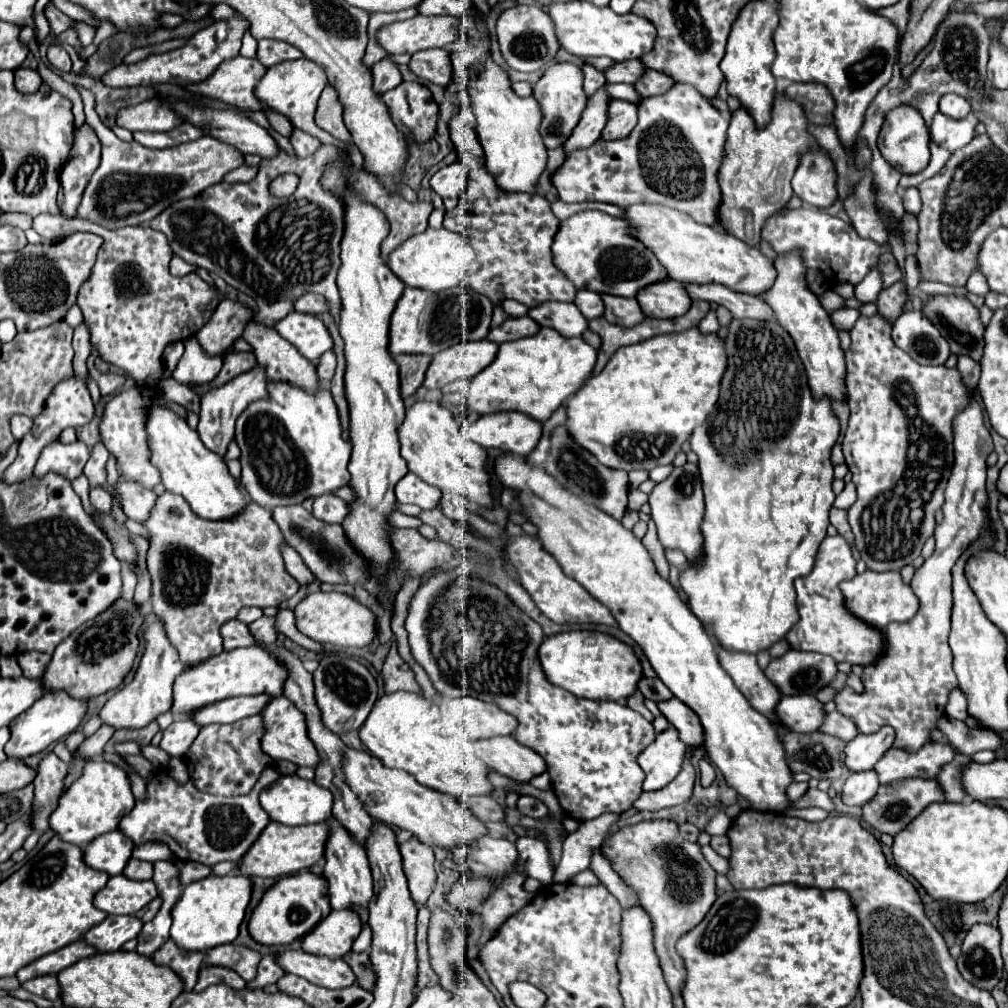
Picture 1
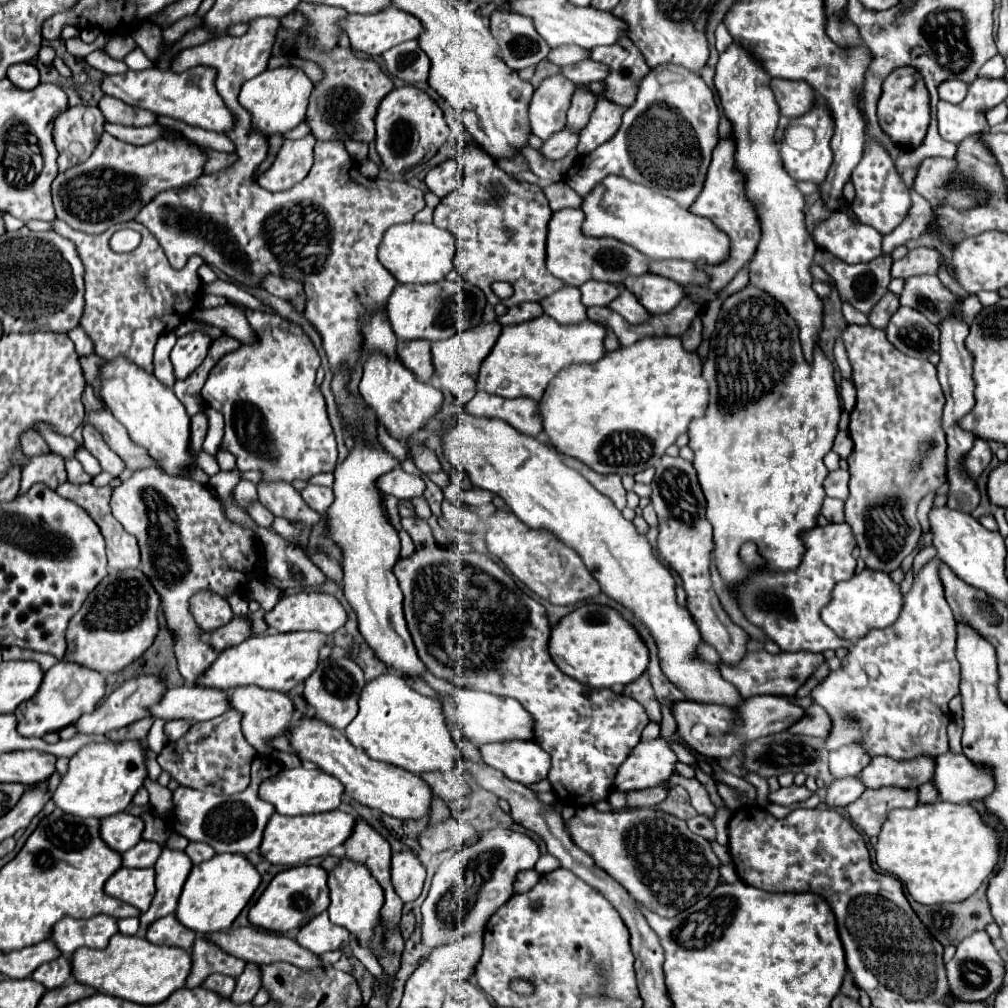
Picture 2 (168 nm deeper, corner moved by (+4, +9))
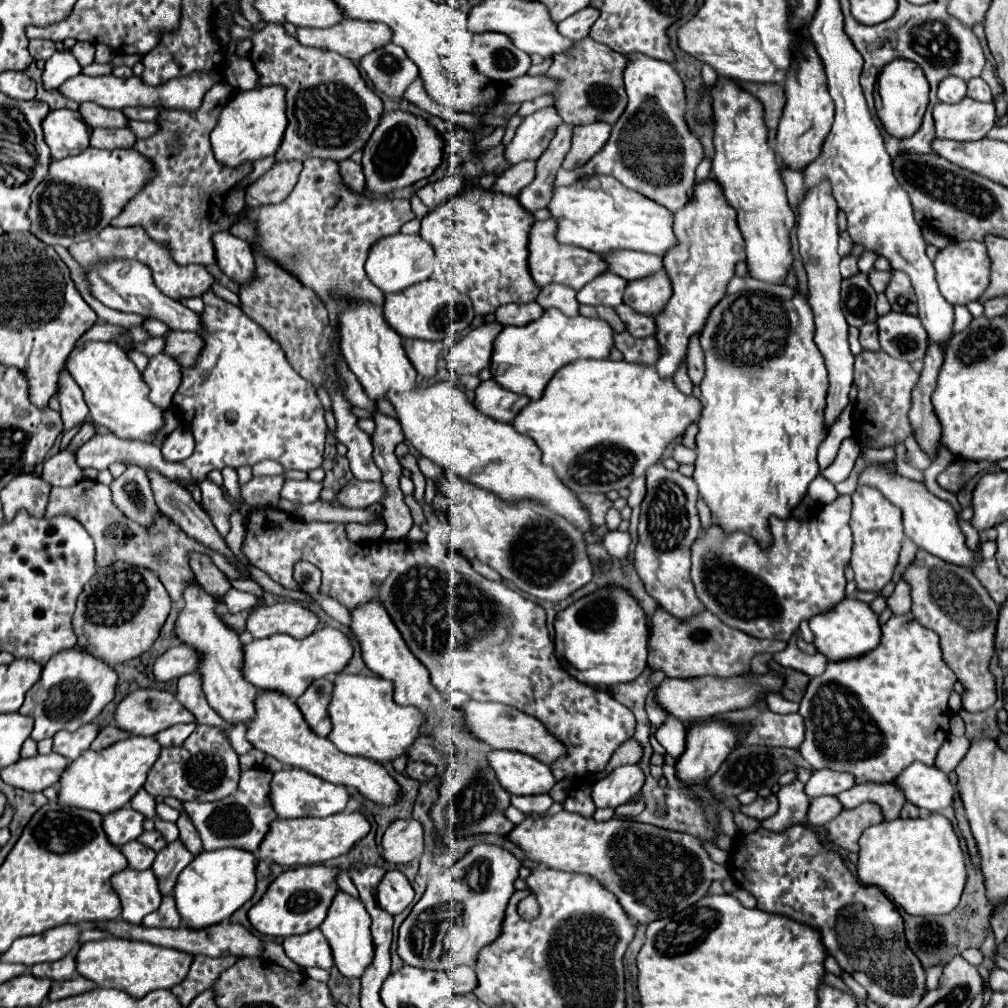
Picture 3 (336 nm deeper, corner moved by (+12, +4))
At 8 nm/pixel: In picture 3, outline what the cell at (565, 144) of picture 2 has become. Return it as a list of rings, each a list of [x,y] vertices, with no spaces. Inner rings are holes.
[[[524,160],[524,162],[518,162],[518,164],[510,166],[510,168],[498,178],[498,182],[492,186],[492,190],[518,196],[520,190],[534,180],[534,176],[536,176],[536,160],[530,160],[530,162]]]

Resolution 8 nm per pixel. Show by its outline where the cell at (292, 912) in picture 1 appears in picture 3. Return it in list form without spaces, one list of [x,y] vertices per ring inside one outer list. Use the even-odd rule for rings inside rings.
[[[300,866],[282,872],[266,890],[266,894],[248,910],[250,924],[266,936],[290,936],[290,934],[304,934],[312,928],[318,928],[326,918],[330,902],[338,892],[334,882],[338,868],[328,866]]]

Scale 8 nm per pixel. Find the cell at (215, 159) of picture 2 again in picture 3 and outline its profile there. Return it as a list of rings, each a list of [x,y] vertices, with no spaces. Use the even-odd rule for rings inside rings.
[[[128,122],[128,128],[136,134],[136,138],[150,138],[158,132],[158,124],[156,122]]]

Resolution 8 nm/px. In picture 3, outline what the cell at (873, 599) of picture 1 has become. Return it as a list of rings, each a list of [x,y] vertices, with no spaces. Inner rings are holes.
[[[844,598],[830,612],[824,612],[824,614],[818,614],[818,616],[810,618],[810,630],[814,632],[816,648],[828,660],[856,658],[856,656],[862,656],[862,654],[874,650],[880,644],[880,620],[878,620],[878,614],[870,608],[868,602],[862,602],[858,598]]]

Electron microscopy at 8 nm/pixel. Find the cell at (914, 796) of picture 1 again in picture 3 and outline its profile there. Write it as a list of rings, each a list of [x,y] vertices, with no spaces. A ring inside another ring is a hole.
[[[860,804],[858,808],[842,810],[832,822],[826,824],[826,830],[834,844],[850,852],[858,852],[862,832],[878,822],[882,822],[882,810],[878,810],[878,804]]]

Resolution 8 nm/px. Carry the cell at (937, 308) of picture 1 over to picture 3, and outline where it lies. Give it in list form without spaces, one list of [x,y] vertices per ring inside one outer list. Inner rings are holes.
[[[892,270],[890,284],[886,288],[888,302],[894,312],[906,312],[916,316],[916,300],[914,300],[914,288],[910,284],[910,278],[904,272]]]

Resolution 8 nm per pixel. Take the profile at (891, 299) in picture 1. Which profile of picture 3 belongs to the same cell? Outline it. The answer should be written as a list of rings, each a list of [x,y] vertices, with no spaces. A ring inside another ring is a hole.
[[[866,322],[860,328],[860,344],[864,350],[880,350],[878,344],[878,326],[876,322]]]

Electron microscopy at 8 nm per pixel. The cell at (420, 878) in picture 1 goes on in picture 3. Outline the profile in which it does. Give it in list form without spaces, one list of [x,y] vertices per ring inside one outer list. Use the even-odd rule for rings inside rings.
[[[388,870],[378,886],[378,902],[392,916],[400,914],[414,900],[414,888],[400,870]]]

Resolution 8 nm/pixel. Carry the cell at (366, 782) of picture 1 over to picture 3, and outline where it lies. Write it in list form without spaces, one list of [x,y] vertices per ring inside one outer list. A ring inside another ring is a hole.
[[[260,692],[260,698],[256,700],[256,716],[248,724],[248,740],[264,754],[274,756],[288,766],[306,770],[326,782],[354,788],[374,804],[394,806],[400,800],[400,784],[388,774],[382,764],[340,752],[328,738],[312,732],[294,700],[288,700],[278,692]]]

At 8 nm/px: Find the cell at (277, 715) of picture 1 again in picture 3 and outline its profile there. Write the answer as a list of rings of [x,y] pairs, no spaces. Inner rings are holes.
[[[188,586],[184,592],[184,608],[176,622],[176,634],[184,644],[198,648],[202,654],[200,674],[208,704],[228,724],[248,724],[254,718],[254,700],[258,700],[258,688],[242,678],[238,670],[242,666],[242,642],[238,640],[238,634],[218,618],[216,608],[218,600],[208,596],[202,588]]]

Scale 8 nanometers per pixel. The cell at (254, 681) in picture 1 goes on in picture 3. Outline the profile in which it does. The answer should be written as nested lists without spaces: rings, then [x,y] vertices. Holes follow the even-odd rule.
[[[320,628],[302,640],[288,634],[274,634],[244,644],[242,652],[242,676],[250,684],[254,684],[258,690],[280,692],[292,700],[302,696],[314,680],[340,672],[352,658],[350,640],[336,628]]]

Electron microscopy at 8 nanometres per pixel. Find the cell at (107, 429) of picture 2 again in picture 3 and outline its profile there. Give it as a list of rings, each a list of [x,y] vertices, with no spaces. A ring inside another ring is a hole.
[[[148,468],[146,476],[150,476],[150,486],[156,496],[156,504],[160,512],[168,514],[190,538],[202,542],[204,546],[236,562],[234,554],[226,548],[224,538],[214,528],[210,516],[202,510],[198,502],[194,502],[192,494],[186,488],[182,488],[180,484],[174,484],[160,472],[154,472],[154,468]]]

